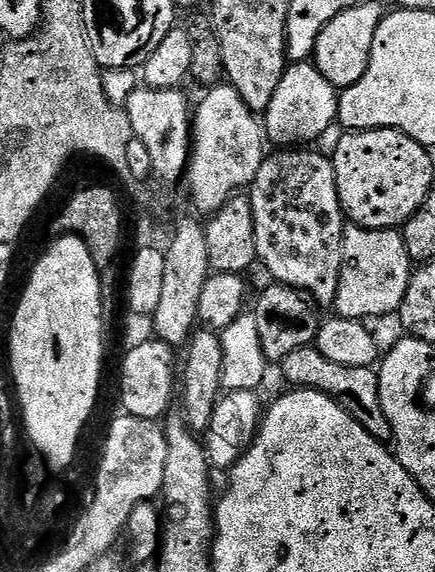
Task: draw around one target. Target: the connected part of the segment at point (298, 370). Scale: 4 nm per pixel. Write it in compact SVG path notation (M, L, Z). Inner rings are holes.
M316 346L300 348L287 354L279 362L281 376L294 389L313 388L316 392L327 394L343 411L351 414L367 434L382 442L392 441L391 422L387 422L387 414L383 414L383 406L379 402L379 382L373 368L356 368L355 366L339 366L339 362L327 362L323 354L319 354Z

